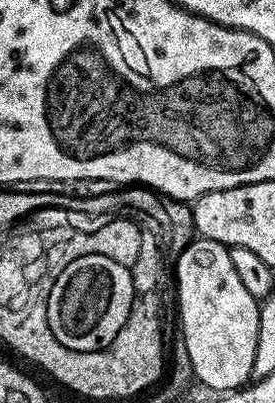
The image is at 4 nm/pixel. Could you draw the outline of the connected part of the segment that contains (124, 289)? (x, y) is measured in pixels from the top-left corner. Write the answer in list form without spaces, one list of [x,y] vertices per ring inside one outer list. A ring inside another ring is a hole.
[[[102,255],[79,257],[71,261],[71,265],[67,265],[63,273],[59,273],[55,285],[51,285],[51,297],[47,301],[47,321],[51,325],[51,333],[55,333],[55,337],[59,337],[63,345],[67,345],[67,349],[103,351],[111,345],[111,341],[115,341],[115,333],[123,329],[131,313],[133,296],[133,272],[126,264],[111,261],[111,257]]]

